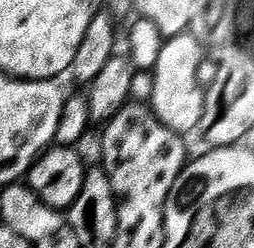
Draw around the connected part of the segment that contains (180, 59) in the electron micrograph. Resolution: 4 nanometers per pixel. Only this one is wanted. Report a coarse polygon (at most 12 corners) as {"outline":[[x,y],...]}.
{"outline":[[193,32],[163,42],[154,115],[181,135],[198,129],[206,104]]}

